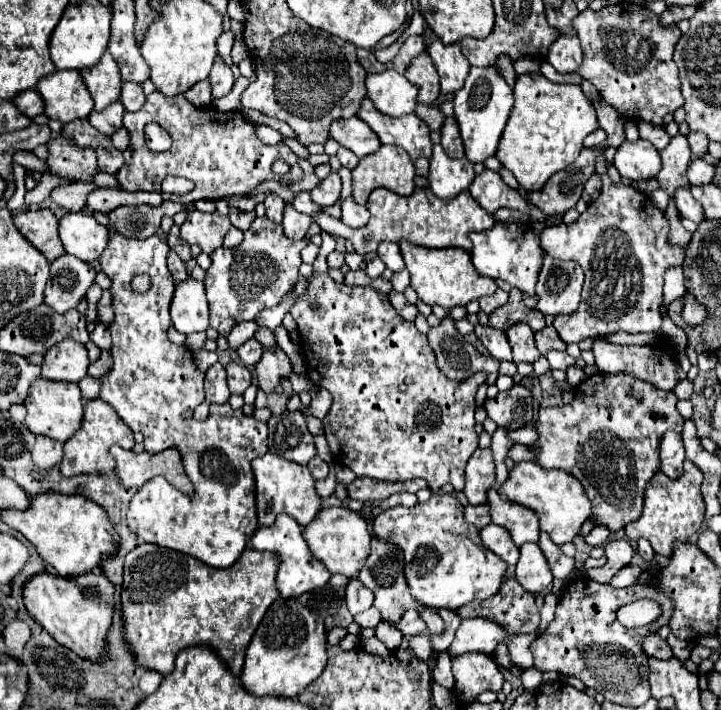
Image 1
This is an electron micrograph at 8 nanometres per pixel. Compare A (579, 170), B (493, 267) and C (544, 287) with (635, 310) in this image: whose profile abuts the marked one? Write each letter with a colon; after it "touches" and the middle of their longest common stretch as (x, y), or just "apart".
A: touches (594, 163)
B: touches (540, 243)
C: touches (582, 284)

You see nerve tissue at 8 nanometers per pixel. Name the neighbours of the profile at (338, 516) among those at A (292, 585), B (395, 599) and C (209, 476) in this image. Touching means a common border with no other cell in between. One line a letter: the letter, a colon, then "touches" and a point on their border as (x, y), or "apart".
A: touches (313, 554)
B: touches (367, 556)
C: apart

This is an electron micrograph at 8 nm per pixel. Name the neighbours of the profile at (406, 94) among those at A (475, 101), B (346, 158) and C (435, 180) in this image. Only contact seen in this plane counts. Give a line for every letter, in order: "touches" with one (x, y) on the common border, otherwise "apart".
A: apart
B: apart
C: apart

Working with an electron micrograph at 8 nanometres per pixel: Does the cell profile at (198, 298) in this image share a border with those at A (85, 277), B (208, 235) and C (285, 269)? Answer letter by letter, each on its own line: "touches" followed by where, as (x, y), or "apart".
A: apart
B: apart
C: touches (207, 302)

